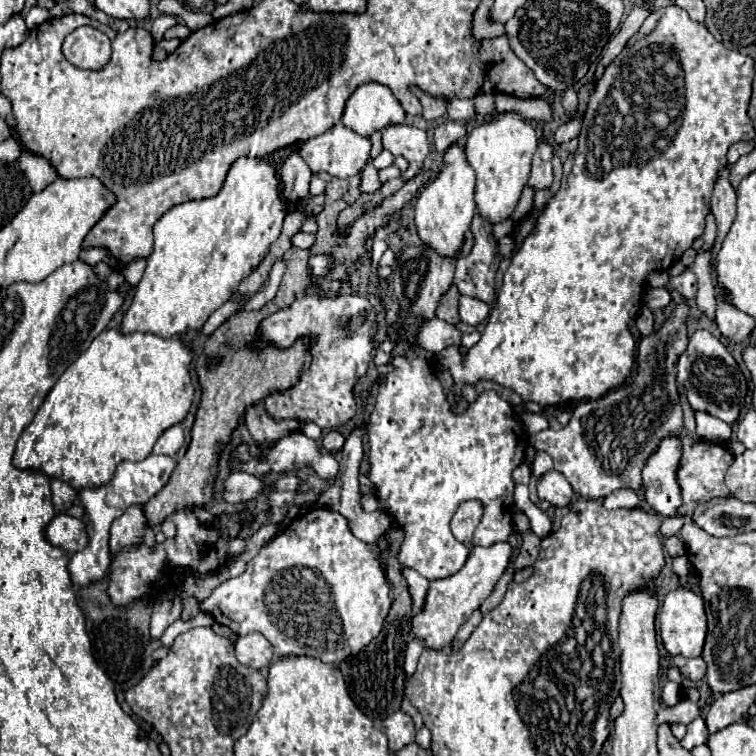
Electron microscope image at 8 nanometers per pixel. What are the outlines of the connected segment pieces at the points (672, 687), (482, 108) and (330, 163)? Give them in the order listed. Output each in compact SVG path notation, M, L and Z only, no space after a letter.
M667 682L667 684L663 686L663 702L665 702L667 706L675 706L675 704L681 700L681 692L683 692L681 684Z
M481 94L473 102L475 102L475 110L477 110L479 118L485 118L485 116L489 116L489 114L495 112L495 104L493 104L495 96L493 94Z
M337 122L337 124L331 126L327 132L323 132L323 134L319 134L319 136L307 140L307 142L299 148L299 154L301 154L301 158L309 164L311 172L317 174L317 172L323 170L323 172L327 172L327 174L331 174L331 176L335 176L335 178L351 178L351 176L359 174L359 172L365 168L365 164L369 162L369 158L371 158L369 152L371 152L371 142L369 142L369 138L359 136L357 132L345 128L343 122Z

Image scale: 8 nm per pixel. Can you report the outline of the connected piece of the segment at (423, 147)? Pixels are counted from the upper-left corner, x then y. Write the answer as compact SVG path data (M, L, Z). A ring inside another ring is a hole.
M407 124L387 126L383 130L383 146L391 154L403 154L409 160L407 170L402 173L404 181L413 178L423 168L423 160L429 154L427 132Z

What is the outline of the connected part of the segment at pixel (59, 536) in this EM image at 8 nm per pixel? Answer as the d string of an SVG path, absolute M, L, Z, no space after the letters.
M57 514L47 526L47 540L53 546L61 546L69 554L75 554L87 546L89 536L83 520L69 514Z

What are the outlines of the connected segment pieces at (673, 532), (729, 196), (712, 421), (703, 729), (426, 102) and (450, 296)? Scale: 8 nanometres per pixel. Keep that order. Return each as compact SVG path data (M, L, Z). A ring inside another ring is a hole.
M667 516L667 518L663 518L659 530L661 530L661 534L663 534L665 538L669 538L669 536L677 536L679 530L681 530L681 526L691 522L692 519L688 516Z
M729 166L721 168L717 174L717 182L715 182L713 198L711 198L711 212L715 214L717 228L719 228L717 240L713 246L713 254L717 254L723 238L729 232L729 226L733 224L733 218L735 218L735 188L729 182Z
M695 412L695 420L697 420L697 436L705 438L705 440L713 440L713 442L729 442L731 438L731 426L721 422L719 418L713 418L709 414L701 414Z
M699 716L695 718L689 726L687 726L687 734L685 738L681 740L681 746L691 750L693 746L699 746L699 744L705 744L709 738L709 732L707 732L707 726L705 726L705 720Z
M412 87L411 91L421 100L423 104L423 118L425 120L437 120L439 116L445 114L445 108L447 108L447 102L441 100L441 98L431 98L429 94L421 91L417 87Z
M455 286L449 288L449 292L441 298L439 308L437 308L437 316L449 324L459 322L459 314L457 314L457 304L459 304L459 290Z

